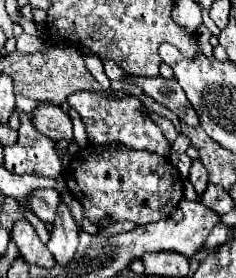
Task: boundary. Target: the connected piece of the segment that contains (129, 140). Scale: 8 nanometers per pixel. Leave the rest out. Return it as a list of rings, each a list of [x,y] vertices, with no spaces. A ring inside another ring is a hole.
[[[77,91],[77,93],[69,95],[67,101],[71,101],[73,109],[85,121],[85,125],[89,129],[89,141],[93,145],[121,143],[131,149],[143,149],[143,151],[157,153],[161,157],[169,157],[173,151],[171,143],[163,135],[161,127],[147,115],[147,111],[141,107],[139,101],[117,101],[117,99],[97,95],[95,91]]]

